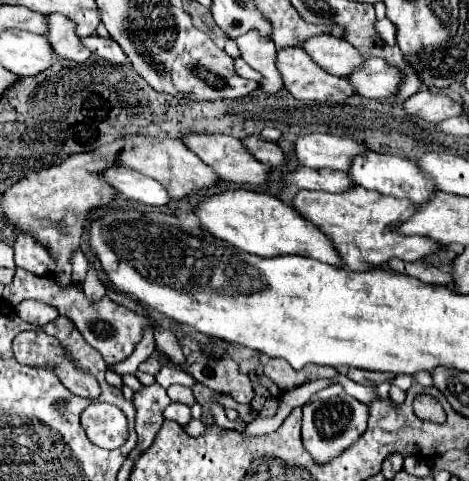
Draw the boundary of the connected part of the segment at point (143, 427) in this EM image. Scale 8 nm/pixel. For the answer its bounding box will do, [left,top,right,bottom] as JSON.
[129,383,167,459]

